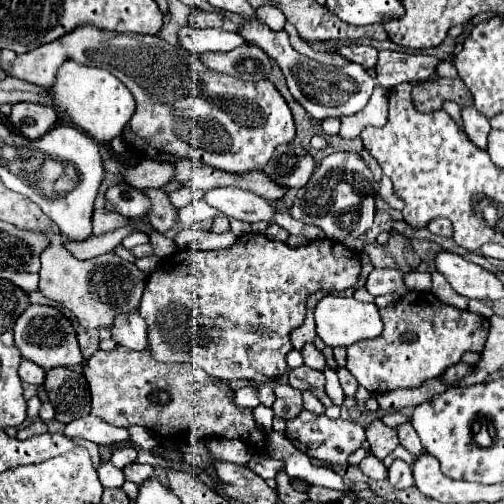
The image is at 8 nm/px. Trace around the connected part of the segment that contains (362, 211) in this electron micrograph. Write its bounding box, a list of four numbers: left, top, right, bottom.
[290,152,376,240]

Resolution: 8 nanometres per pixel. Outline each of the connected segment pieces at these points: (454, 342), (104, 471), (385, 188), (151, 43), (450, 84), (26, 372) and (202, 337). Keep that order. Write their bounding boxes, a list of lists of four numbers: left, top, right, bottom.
[[346,292,488,394],[97,460,124,488],[378,176,404,208],[6,26,296,174],[412,78,474,112],[20,360,44,384],[140,234,360,382]]

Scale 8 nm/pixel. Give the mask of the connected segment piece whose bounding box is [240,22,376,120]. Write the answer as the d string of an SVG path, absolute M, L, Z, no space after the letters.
M250 22L248 26L244 26L240 30L240 34L246 38L246 42L254 42L256 46L260 46L268 56L272 56L288 82L288 88L292 92L292 96L302 104L302 108L316 120L324 120L330 116L342 118L348 114L356 114L360 112L366 104L368 98L376 86L376 80L368 74L368 70L364 70L362 66L350 62L344 68L334 68L334 66L324 66L316 60L310 60L302 54L298 54L290 42L288 42L288 34L282 32L272 32L266 26L258 24L258 22Z

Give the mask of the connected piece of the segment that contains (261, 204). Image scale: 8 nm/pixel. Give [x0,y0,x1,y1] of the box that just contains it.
[204,188,276,222]

